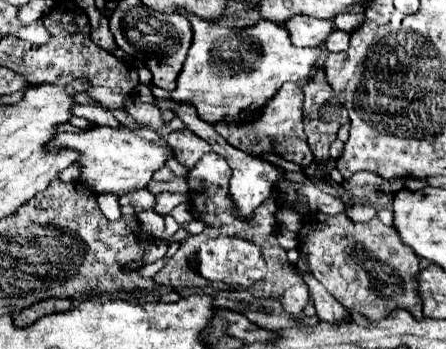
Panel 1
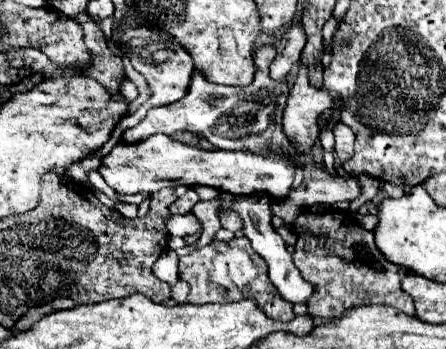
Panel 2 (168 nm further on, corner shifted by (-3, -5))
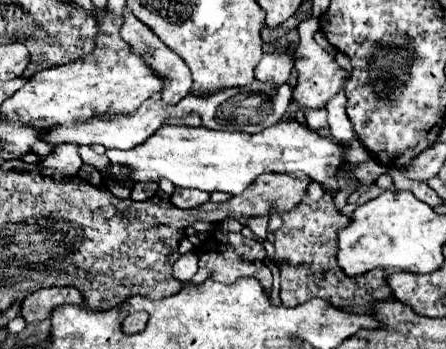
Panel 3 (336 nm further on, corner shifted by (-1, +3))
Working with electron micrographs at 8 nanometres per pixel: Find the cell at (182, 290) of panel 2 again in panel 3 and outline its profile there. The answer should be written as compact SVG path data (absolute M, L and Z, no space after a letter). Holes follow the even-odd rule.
M189 252L189 254L181 256L173 264L173 276L181 282L189 282L195 276L197 270L199 270L199 266L197 266L197 254L195 252Z

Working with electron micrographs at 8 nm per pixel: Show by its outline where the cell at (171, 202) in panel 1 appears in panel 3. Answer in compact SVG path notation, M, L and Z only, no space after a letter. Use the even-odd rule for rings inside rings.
M175 188L173 196L171 196L171 202L179 208L195 208L199 204L205 204L207 200L209 200L209 194L201 192L201 190L179 190L179 188Z

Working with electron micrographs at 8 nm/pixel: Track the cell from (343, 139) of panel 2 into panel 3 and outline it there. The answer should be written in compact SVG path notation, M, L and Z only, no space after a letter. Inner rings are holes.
M359 142L345 144L343 154L345 154L347 162L351 162L351 164L361 164L361 162L367 162L367 160L371 158L371 156L369 156L369 152L367 152Z

